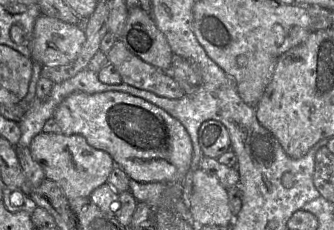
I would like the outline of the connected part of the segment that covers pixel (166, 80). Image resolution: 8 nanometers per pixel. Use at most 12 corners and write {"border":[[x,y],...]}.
{"border":[[120,39],[107,56],[123,83],[170,99],[185,94],[168,72]]}

